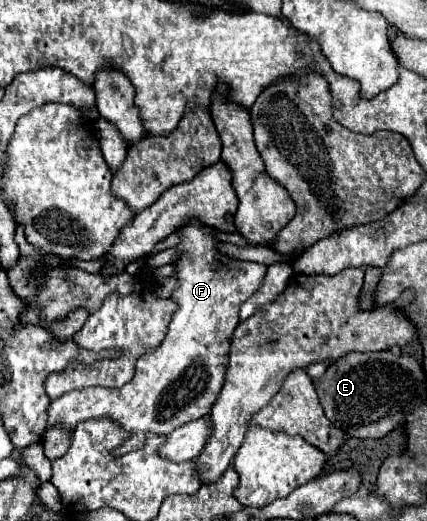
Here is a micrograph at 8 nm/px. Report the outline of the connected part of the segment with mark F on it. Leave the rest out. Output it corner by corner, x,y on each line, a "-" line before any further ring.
190,219
182,225
178,235
180,243
174,247
178,251
178,259
174,261
178,287
170,295
178,309
172,315
162,343
136,361
136,373
124,387
86,387
54,399
48,409
48,425
74,429
84,419
110,417
132,435
122,447
118,447
118,451
114,451
114,455
124,455
126,451
140,447
146,433
168,435
176,427
210,413
224,385
228,345
232,331
240,321
240,305
258,291
268,267
222,255
212,229
198,219

